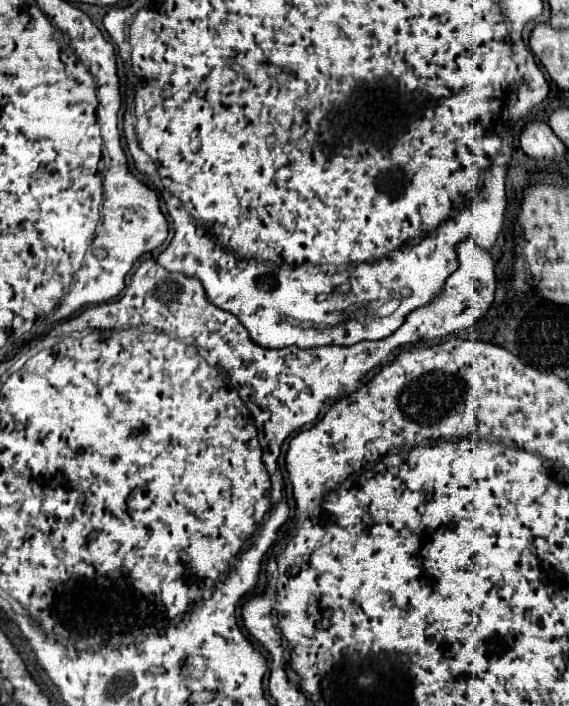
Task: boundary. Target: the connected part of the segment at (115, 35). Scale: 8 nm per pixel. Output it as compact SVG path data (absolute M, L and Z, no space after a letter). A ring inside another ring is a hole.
M113 7L113 9L105 15L105 19L103 19L103 25L105 25L111 41L115 41L118 47L124 46L127 42L127 28L125 28L125 23L125 19L123 20L123 7L121 7L121 9L119 9L119 7Z

